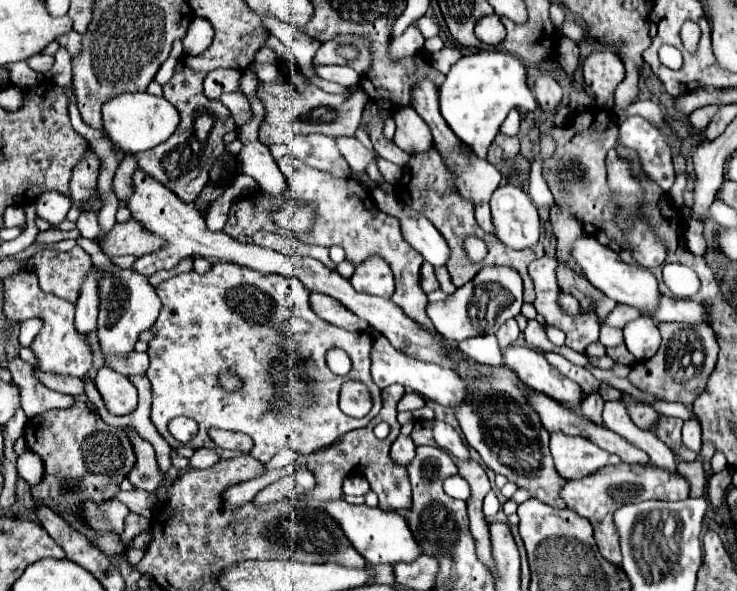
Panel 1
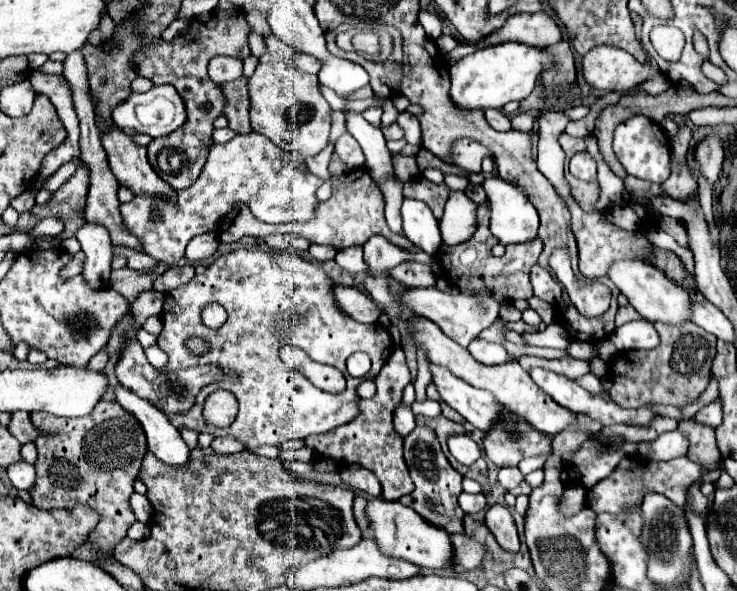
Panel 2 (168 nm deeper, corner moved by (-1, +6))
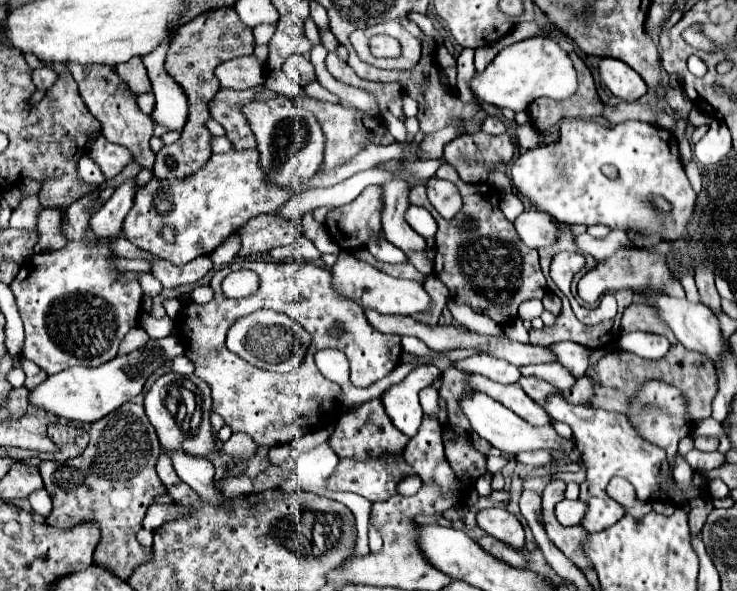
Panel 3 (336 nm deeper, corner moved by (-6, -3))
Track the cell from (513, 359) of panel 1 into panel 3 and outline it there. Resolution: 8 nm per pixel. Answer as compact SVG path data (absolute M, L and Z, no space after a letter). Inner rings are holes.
M562 393L548 395L544 401L544 409L546 409L546 413L550 413L550 417L554 421L562 421L572 427L574 443L576 443L582 459L586 461L588 475L586 475L586 481L580 485L580 499L588 505L588 513L582 519L582 527L586 527L590 533L596 533L596 531L602 531L602 529L614 525L625 515L623 507L617 504L612 497L608 497L608 493L606 493L606 485L612 477L628 479L634 485L636 497L644 503L658 501L658 499L676 503L678 499L692 499L696 495L708 493L706 479L698 473L694 473L690 493L682 493L678 487L676 487L676 491L668 491L666 452L660 449L656 443L642 439L638 435L638 431L632 427L632 423L626 419L626 415L606 411L606 409L594 409L590 405L574 405Z

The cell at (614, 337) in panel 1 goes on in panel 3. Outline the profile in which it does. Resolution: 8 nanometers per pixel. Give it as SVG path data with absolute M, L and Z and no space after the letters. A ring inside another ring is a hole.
M632 303L626 307L622 315L622 331L650 331L650 333L660 333L666 335L672 343L676 343L674 333L668 329L668 325L656 315L656 311L650 305L636 305Z

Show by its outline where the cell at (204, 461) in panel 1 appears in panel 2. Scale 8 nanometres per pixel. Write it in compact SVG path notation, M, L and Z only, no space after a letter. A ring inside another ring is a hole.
M225 436L225 438L215 438L211 442L211 448L215 450L215 454L235 454L235 452L243 452L245 446L241 440Z

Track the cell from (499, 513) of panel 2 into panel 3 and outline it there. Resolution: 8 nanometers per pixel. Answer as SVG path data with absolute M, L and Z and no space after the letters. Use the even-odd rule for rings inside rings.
M502 507L482 509L476 515L476 521L488 535L510 545L512 549L524 547L524 529L522 529L520 521L506 509L502 509Z

